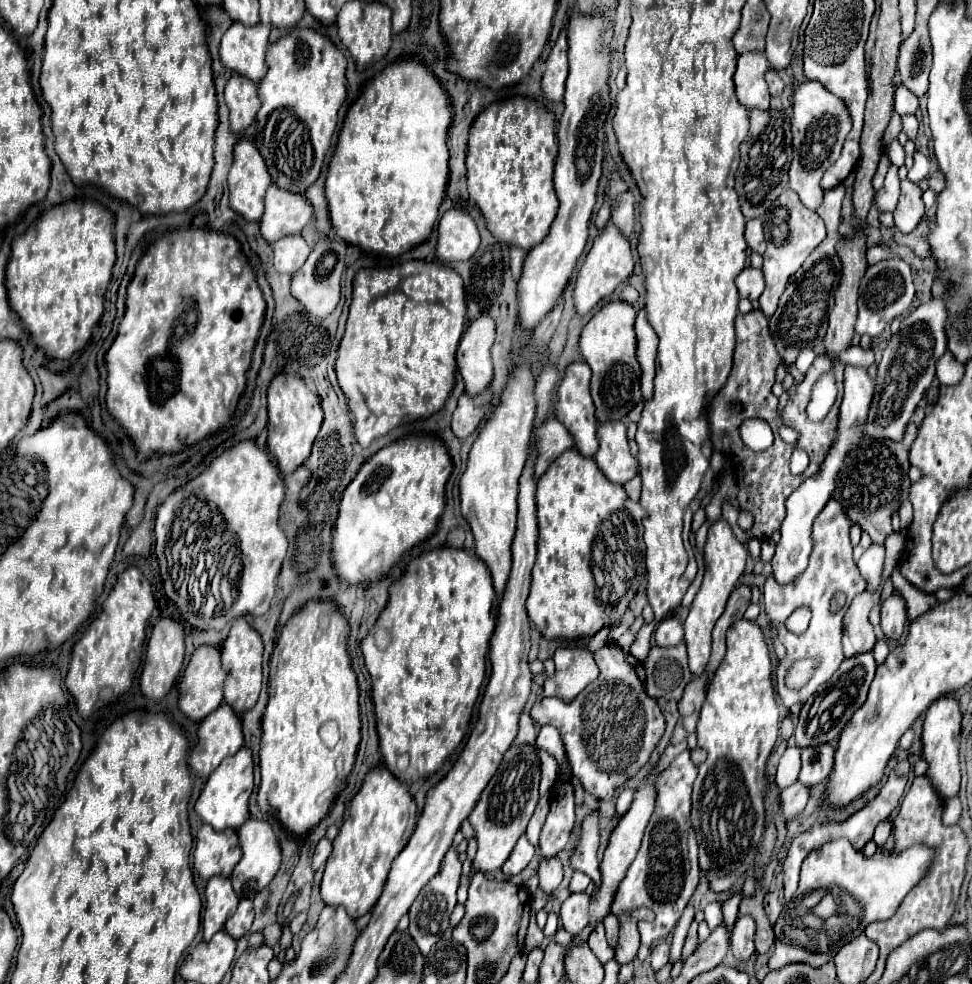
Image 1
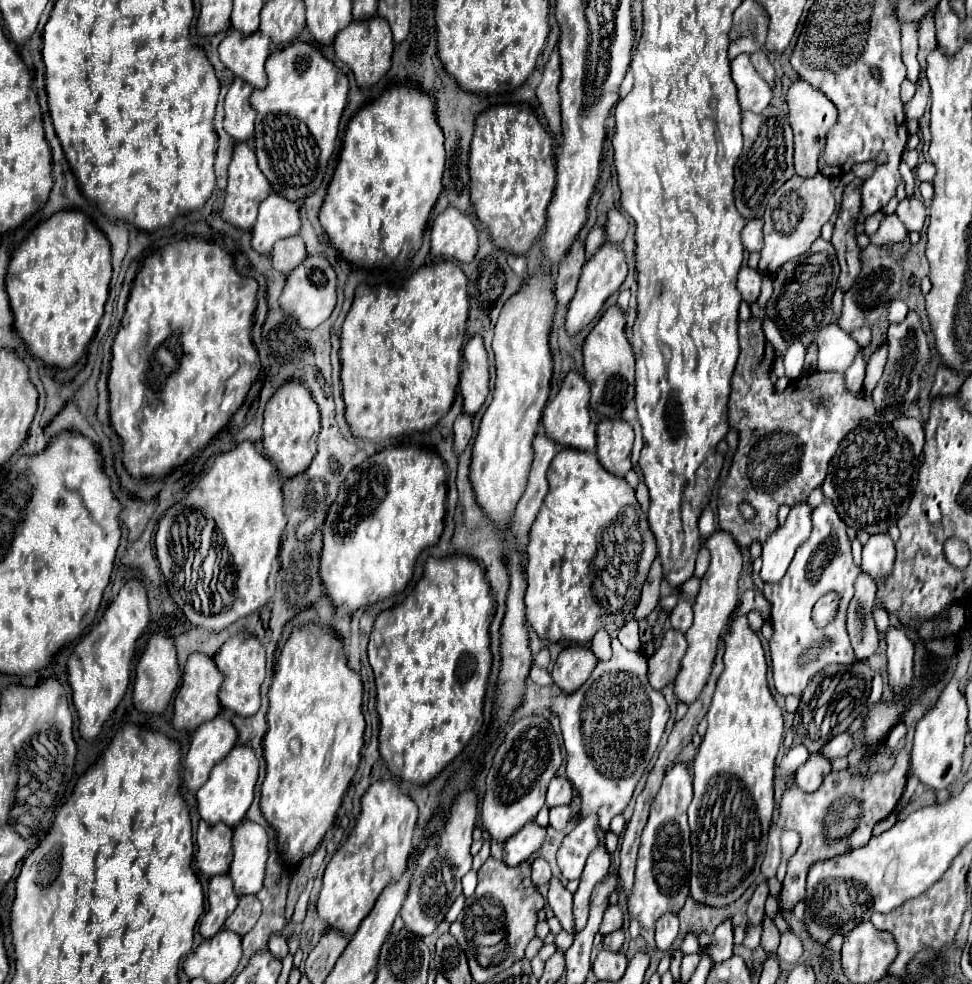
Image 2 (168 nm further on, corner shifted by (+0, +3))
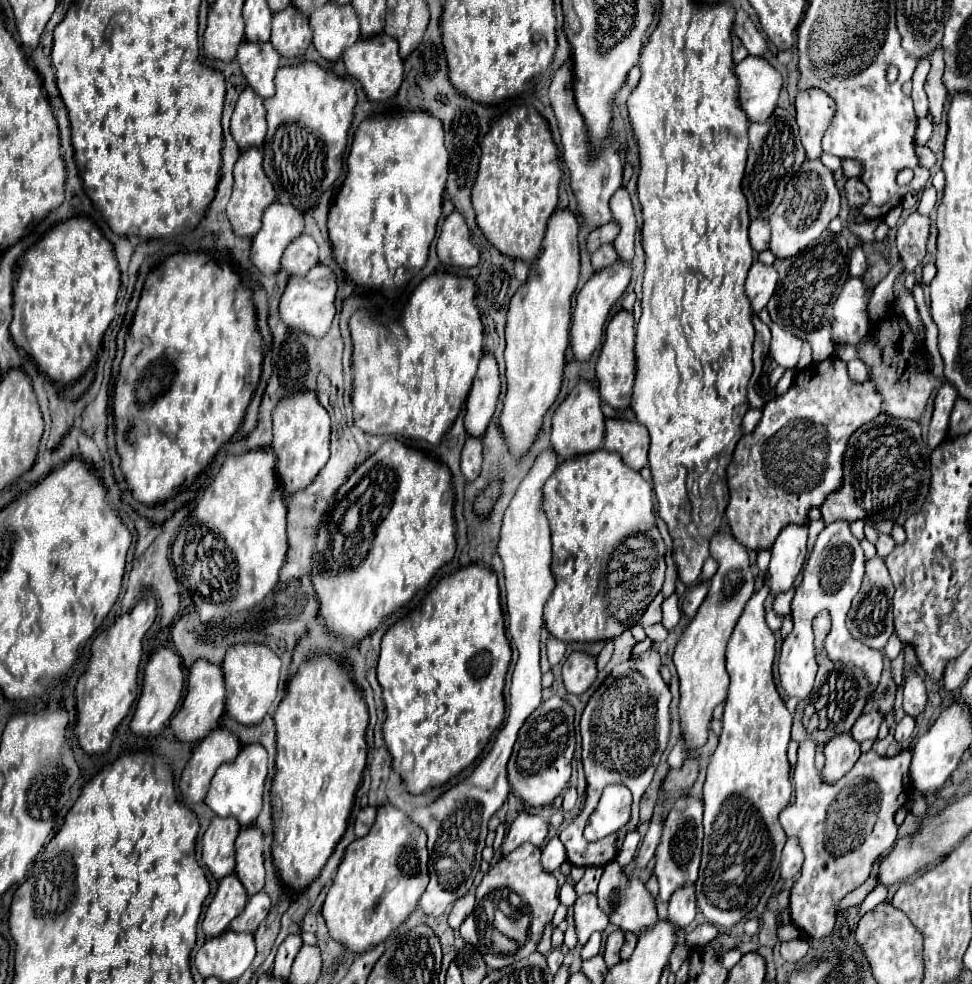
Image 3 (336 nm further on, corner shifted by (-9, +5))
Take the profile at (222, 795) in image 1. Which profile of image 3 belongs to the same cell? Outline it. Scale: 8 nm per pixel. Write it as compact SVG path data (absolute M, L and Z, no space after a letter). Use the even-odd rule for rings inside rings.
M248 744L240 750L236 760L224 762L210 784L210 790L206 794L206 804L222 818L232 816L240 822L242 828L250 826L256 822L260 810L262 810L262 794L264 794L264 780L268 776L268 766L266 766L266 750L260 744Z

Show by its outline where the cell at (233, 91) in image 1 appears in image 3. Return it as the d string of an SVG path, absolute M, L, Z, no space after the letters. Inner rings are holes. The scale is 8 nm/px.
M246 86L240 92L240 98L232 114L230 130L240 148L260 146L264 142L266 114L264 114L262 98L250 86Z

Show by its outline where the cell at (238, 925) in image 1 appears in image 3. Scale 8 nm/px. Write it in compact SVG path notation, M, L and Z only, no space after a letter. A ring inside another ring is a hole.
M258 892L248 898L246 908L232 920L230 928L236 932L254 932L256 926L266 918L270 910L270 898L264 892Z

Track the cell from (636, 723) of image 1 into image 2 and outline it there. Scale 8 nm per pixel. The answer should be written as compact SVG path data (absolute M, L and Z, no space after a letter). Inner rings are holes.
M615 634L611 644L613 656L607 662L599 662L589 680L577 692L557 696L551 702L551 710L561 718L561 732L567 750L567 778L573 782L581 796L579 818L583 820L591 814L597 814L603 828L609 828L611 818L623 814L639 778L643 776L659 746L665 724L669 720L669 710L663 694L653 690L647 682L647 656L643 652L627 650Z

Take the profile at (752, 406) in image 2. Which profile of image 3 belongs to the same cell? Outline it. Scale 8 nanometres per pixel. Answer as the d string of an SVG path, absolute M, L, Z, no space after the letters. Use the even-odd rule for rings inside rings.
M830 358L824 362L812 362L804 370L800 370L788 388L786 394L780 398L770 400L764 406L764 416L760 422L760 430L744 436L736 450L734 460L728 466L728 486L730 486L730 502L726 508L726 518L732 528L736 540L750 550L770 548L778 536L778 532L788 524L806 522L806 514L814 506L822 506L826 496L840 488L842 478L842 456L848 444L848 438L854 430L862 424L872 420L882 412L882 398L876 390L874 382L856 384L848 378L846 362L840 358Z

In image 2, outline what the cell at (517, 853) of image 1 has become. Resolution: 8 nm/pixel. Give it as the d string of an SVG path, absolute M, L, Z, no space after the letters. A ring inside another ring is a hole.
M535 822L525 824L519 832L515 832L515 836L511 836L511 840L503 844L505 852L503 862L507 866L519 866L523 860L531 860L539 850L539 846L543 844L543 838L545 838L545 828L541 828Z

